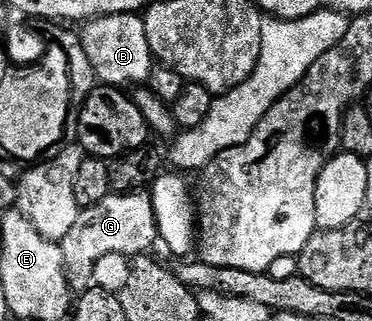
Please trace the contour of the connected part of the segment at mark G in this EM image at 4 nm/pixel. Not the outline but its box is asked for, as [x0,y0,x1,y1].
[63,191,159,294]

